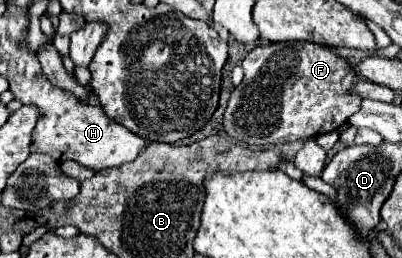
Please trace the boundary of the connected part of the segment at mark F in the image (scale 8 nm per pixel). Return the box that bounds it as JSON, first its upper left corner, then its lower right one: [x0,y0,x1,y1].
[224,41,362,147]

